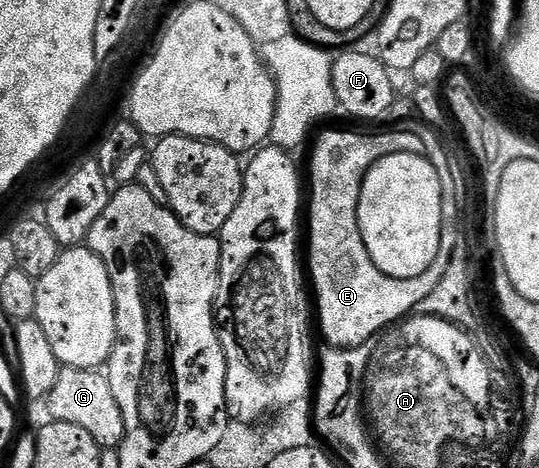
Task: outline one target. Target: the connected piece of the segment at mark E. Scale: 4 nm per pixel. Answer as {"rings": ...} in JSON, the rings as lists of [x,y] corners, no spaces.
{"rings":[[[406,127],[405,130],[393,129],[390,133],[356,133],[353,129],[329,129],[317,142],[313,145],[313,158],[309,161],[309,177],[307,173],[307,217],[309,213],[309,249],[313,253],[321,253],[321,257],[325,260],[325,265],[313,265],[309,269],[309,273],[313,276],[313,289],[317,292],[317,301],[315,297],[315,317],[321,320],[321,333],[334,345],[337,349],[353,349],[356,345],[365,345],[372,339],[376,333],[384,331],[388,325],[396,323],[400,317],[405,317],[417,310],[419,303],[423,303],[423,299],[427,299],[427,295],[431,295],[431,291],[435,291],[435,287],[439,287],[447,267],[451,267],[452,248],[442,247],[435,255],[435,263],[431,263],[431,267],[427,271],[423,271],[423,275],[419,275],[415,281],[404,281],[403,279],[395,279],[391,275],[383,275],[383,271],[379,271],[379,267],[375,267],[375,263],[371,259],[371,255],[367,255],[367,243],[363,243],[363,235],[359,231],[359,195],[363,191],[363,183],[367,179],[367,175],[371,171],[371,167],[375,167],[375,163],[379,163],[379,159],[383,159],[387,155],[395,155],[396,153],[425,153],[425,138],[415,135],[412,128]]]}

